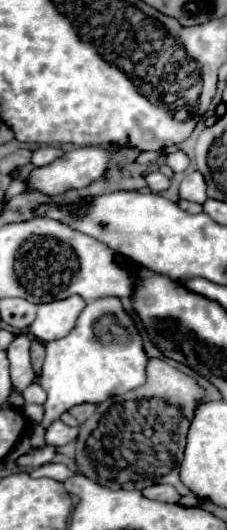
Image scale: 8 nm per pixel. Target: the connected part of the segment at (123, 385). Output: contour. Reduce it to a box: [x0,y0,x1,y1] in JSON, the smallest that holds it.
[42,296,148,428]

